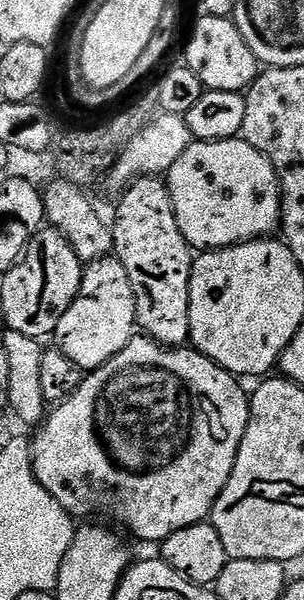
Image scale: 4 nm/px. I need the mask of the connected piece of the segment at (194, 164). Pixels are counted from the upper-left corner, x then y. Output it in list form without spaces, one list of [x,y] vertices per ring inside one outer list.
[[[242,137],[220,142],[192,141],[177,162],[165,173],[169,196],[173,200],[175,219],[185,240],[196,251],[220,250],[255,238],[274,235],[280,229],[281,200],[279,199],[279,177],[273,164],[253,144],[244,142]]]

